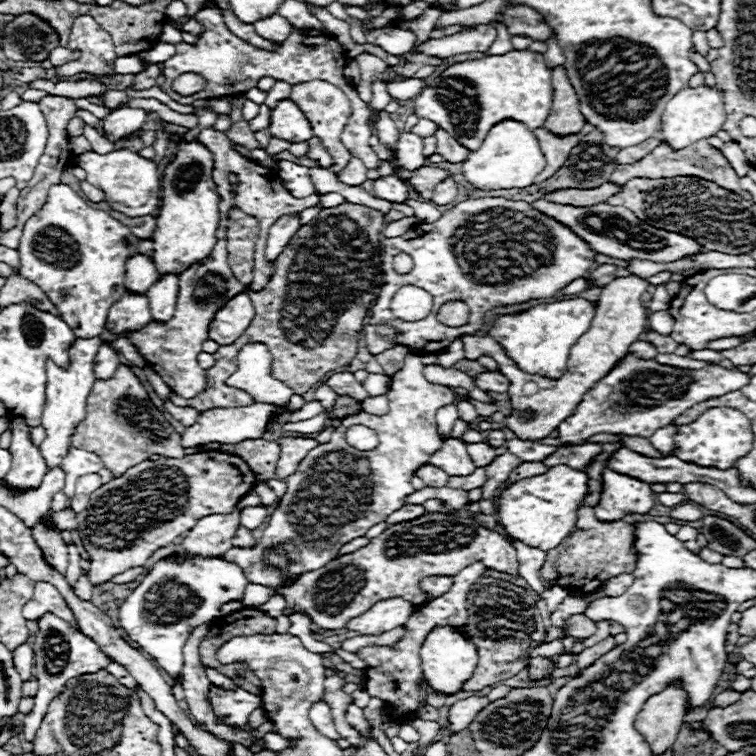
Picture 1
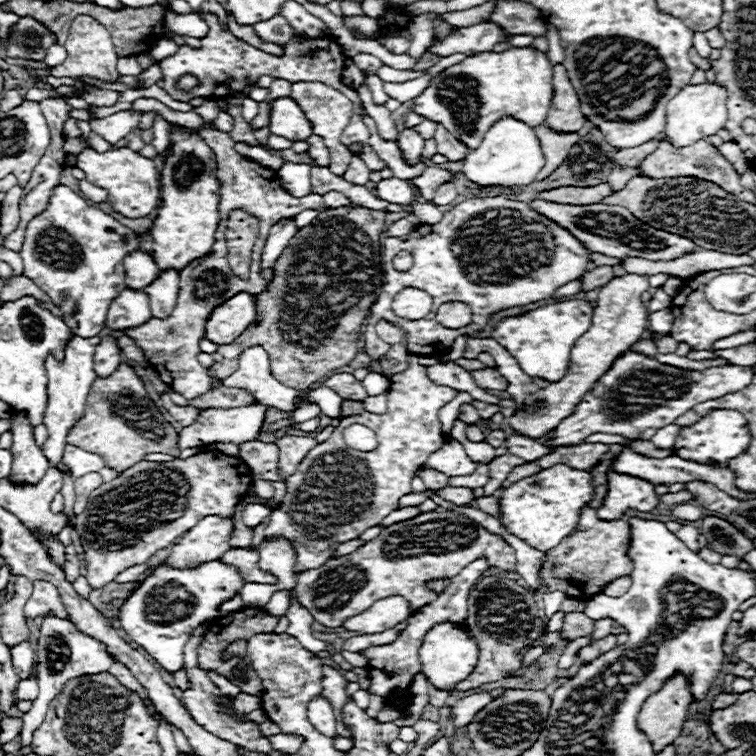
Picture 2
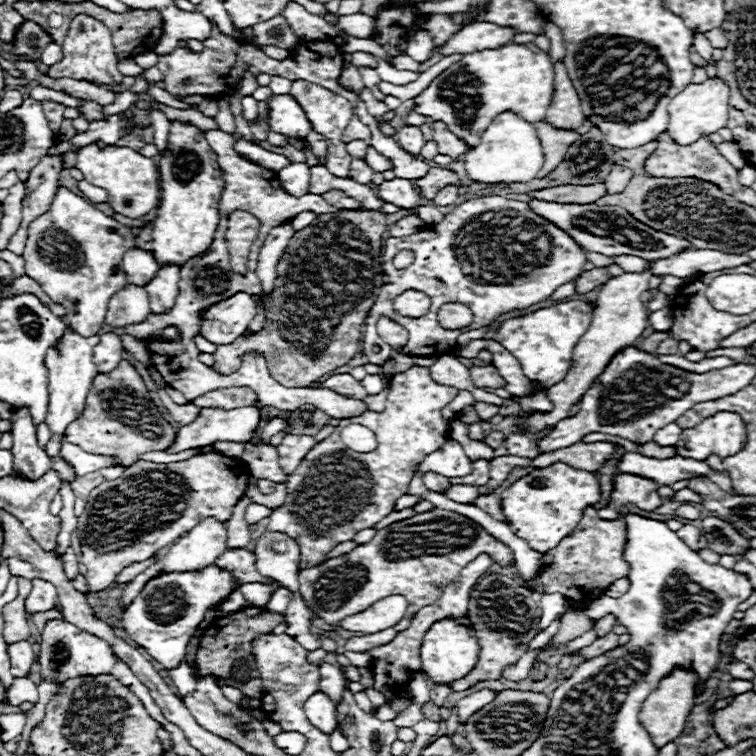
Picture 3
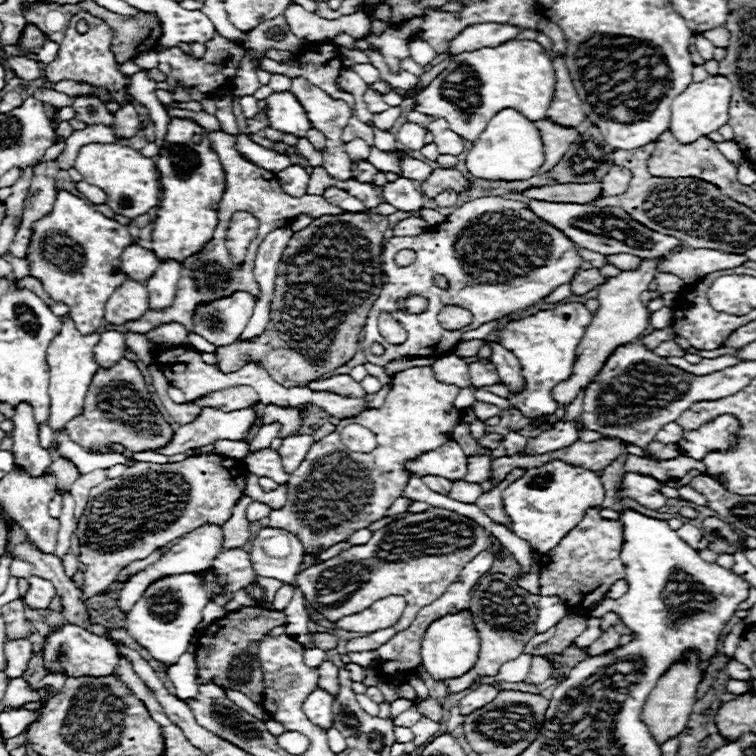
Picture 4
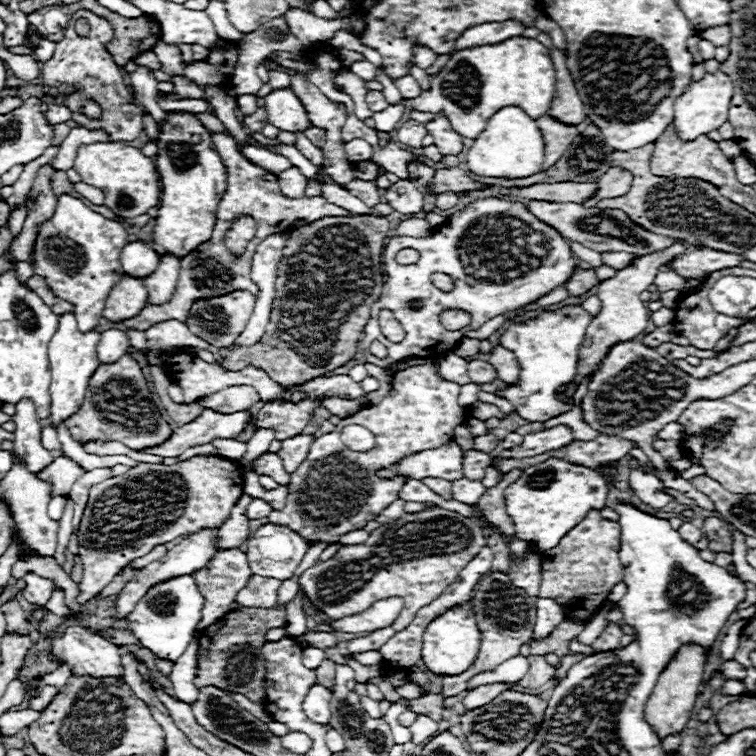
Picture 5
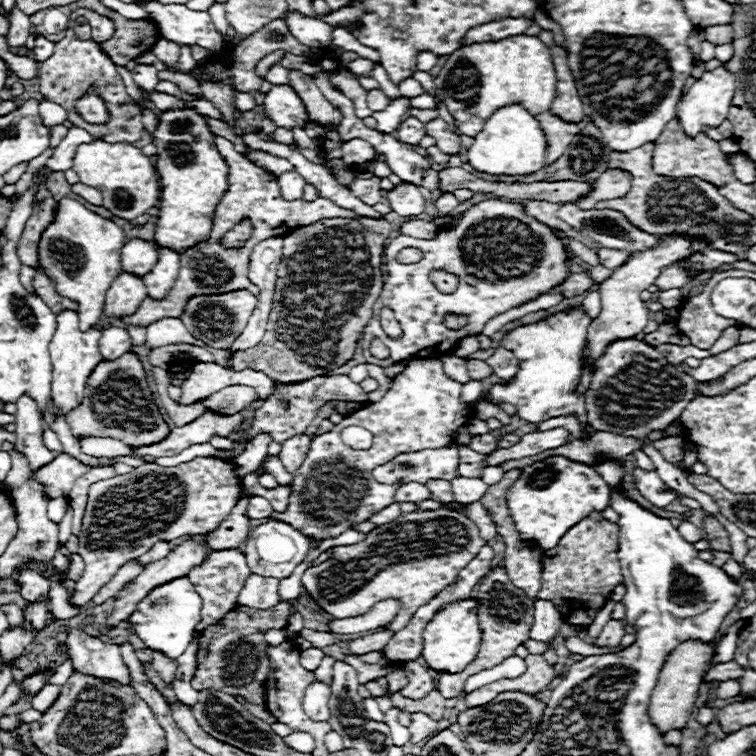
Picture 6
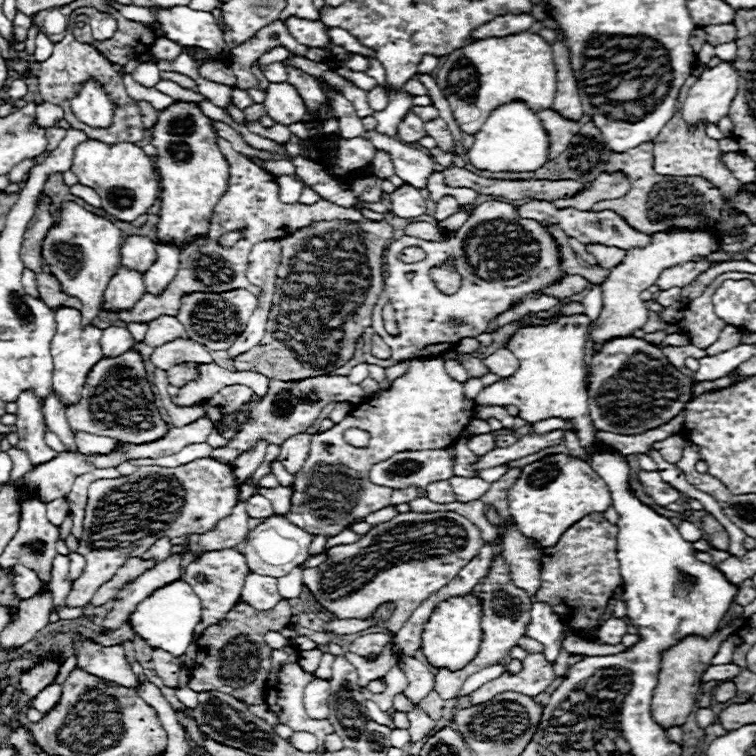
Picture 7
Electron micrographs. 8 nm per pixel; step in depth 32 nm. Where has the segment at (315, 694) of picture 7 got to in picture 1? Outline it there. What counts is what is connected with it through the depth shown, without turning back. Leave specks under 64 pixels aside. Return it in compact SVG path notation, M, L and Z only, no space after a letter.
M318 702L310 708L310 720L318 728L318 732L322 732L322 736L328 736L330 740L340 740L340 734L334 728L330 706L326 702Z

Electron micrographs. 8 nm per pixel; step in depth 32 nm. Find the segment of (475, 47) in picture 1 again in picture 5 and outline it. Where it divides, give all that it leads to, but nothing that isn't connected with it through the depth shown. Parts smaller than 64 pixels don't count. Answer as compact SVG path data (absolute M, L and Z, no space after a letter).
M486 22L486 24L478 24L468 28L454 46L456 50L466 50L466 48L474 48L474 46L482 46L482 44L500 44L508 38L520 36L524 32L524 26L518 22Z

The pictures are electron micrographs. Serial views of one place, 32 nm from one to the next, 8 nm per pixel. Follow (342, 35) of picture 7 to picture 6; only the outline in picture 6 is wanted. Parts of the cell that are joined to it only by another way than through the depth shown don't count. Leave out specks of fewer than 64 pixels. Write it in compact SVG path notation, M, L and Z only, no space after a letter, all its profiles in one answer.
M336 28L334 34L332 34L332 38L334 38L334 46L344 48L344 50L350 50L350 52L356 52L356 54L360 54L362 58L368 58L370 62L380 62L378 52L372 50L372 48L366 48L364 44L360 44L360 42L356 40L356 36L352 36L348 30Z

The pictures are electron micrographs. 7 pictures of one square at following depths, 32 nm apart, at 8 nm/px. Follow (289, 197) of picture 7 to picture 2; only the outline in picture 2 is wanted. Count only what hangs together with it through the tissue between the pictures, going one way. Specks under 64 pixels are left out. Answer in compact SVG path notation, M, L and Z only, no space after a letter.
M284 162L282 168L276 172L276 176L278 176L282 188L288 190L296 198L312 194L310 166L306 166L306 164L294 164L294 162Z

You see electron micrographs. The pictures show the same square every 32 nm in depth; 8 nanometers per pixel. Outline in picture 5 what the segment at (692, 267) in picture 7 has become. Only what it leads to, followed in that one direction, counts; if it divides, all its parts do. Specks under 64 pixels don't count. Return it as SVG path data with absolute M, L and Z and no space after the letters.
M664 270L664 272L656 274L654 284L658 286L658 292L668 292L668 290L682 290L686 280L672 270Z

